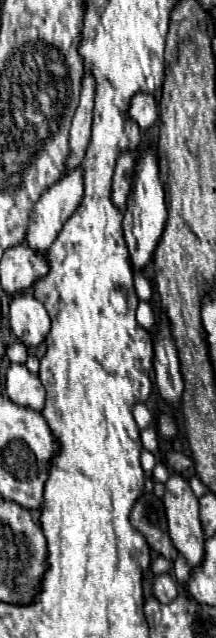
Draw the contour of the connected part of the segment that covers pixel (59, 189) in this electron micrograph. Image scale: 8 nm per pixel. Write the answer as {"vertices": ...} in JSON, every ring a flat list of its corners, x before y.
{"vertices":[[76,168,76,170,72,170,68,176,64,176,64,178,60,178,52,188,48,188,44,194,42,194,42,198,34,204,34,210,32,210,32,214,30,214,30,222,28,222,28,228,26,228,26,240,24,240,24,244,30,248,30,250,34,250,34,252,46,252,50,246,52,246,52,242,56,240,56,236,58,236,58,232,62,230,62,224,74,214,74,210,78,208,78,204,80,204,80,200,82,200,82,188,84,184,82,184,82,172,80,172,80,168]]}

